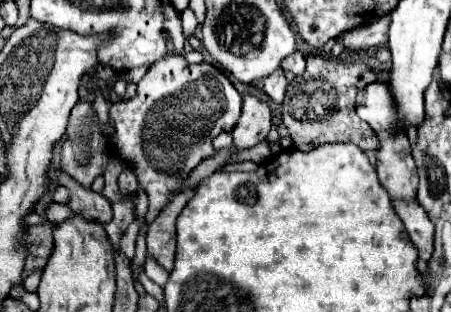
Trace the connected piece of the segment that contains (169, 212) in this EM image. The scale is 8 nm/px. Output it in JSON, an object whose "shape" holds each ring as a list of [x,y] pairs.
{"shape":[[[194,188],[180,192],[174,196],[172,202],[168,202],[164,206],[164,210],[156,216],[156,220],[148,226],[148,234],[146,234],[146,254],[152,256],[166,272],[172,270],[174,266],[174,254],[176,254],[176,216],[180,214],[180,210],[186,206],[186,202],[192,198]]]}

